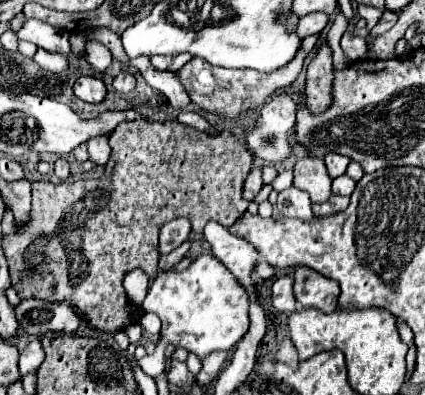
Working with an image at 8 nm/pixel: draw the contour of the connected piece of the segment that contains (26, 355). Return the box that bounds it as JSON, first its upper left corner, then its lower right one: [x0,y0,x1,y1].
[20,339,44,375]

